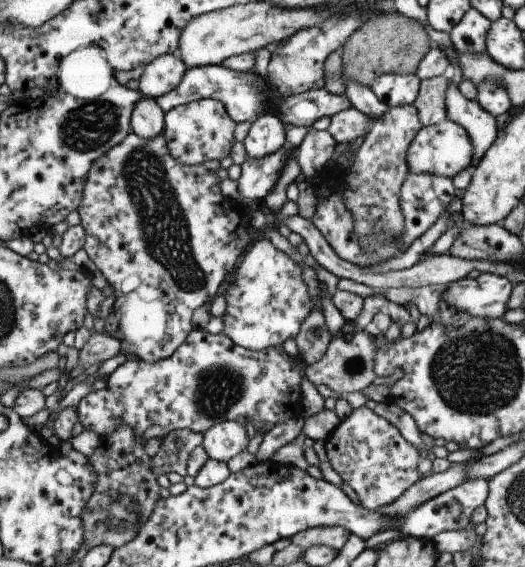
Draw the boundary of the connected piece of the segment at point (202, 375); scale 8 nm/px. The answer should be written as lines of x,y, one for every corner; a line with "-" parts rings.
193,328
187,335
187,338
175,349
175,352
154,363
143,362
141,359
126,360
124,363
111,372
106,378
107,384
100,390
90,391
86,396
80,399
76,406
76,420
83,426
84,429
93,430
99,438
107,436
116,430
121,425
127,425
132,429
133,434
139,441
149,440
149,438
159,438
160,440
167,436
171,431
177,429
187,429
192,433
203,434
208,428
211,428
214,424
221,421
233,421
237,424
243,425
252,424
256,431
262,430
264,433
270,431
277,423
284,421
285,419
295,419
302,417
302,390
300,384
307,378
308,367
305,361
301,360
299,354
295,362
287,356
282,347
267,347
260,351
249,350
242,346
233,344
232,340
229,340
228,336
225,336
222,332
217,334
210,334
205,329

